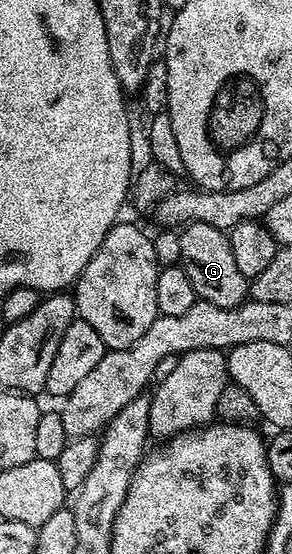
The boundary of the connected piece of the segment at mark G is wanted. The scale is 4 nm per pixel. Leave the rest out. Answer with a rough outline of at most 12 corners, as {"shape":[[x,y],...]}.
{"shape":[[190,223],[181,265],[198,298],[225,309],[245,303],[249,281],[229,235]]}

